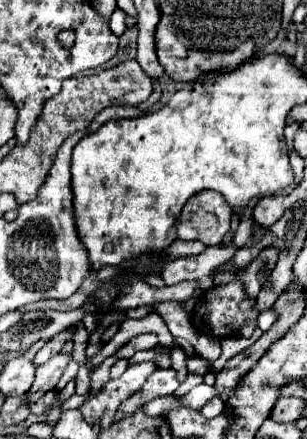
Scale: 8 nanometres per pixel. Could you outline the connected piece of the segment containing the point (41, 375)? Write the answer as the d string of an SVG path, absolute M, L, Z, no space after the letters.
M61 352L61 354L53 356L49 362L45 362L43 366L39 366L37 372L35 372L35 382L33 382L31 390L29 390L29 398L27 398L25 404L31 404L31 402L39 400L47 390L53 390L57 386L59 378L61 378L63 370L71 362L71 358L73 358L71 354Z

